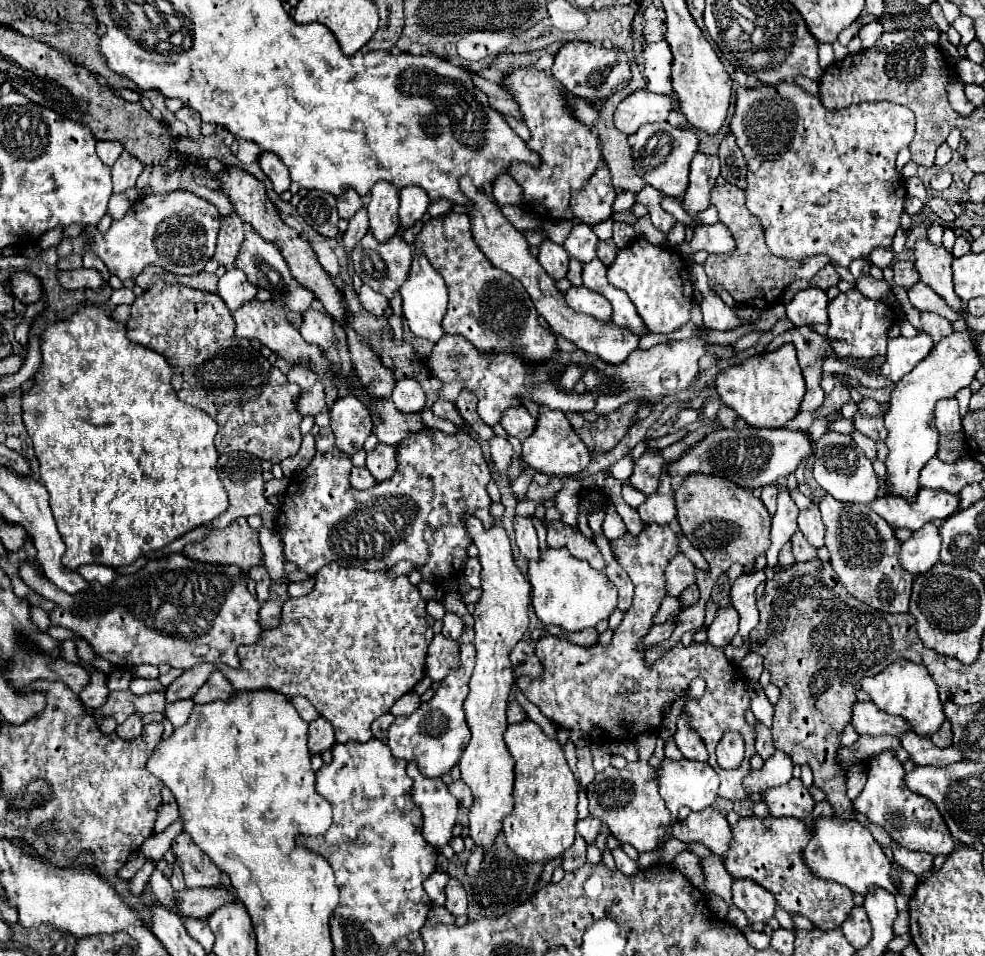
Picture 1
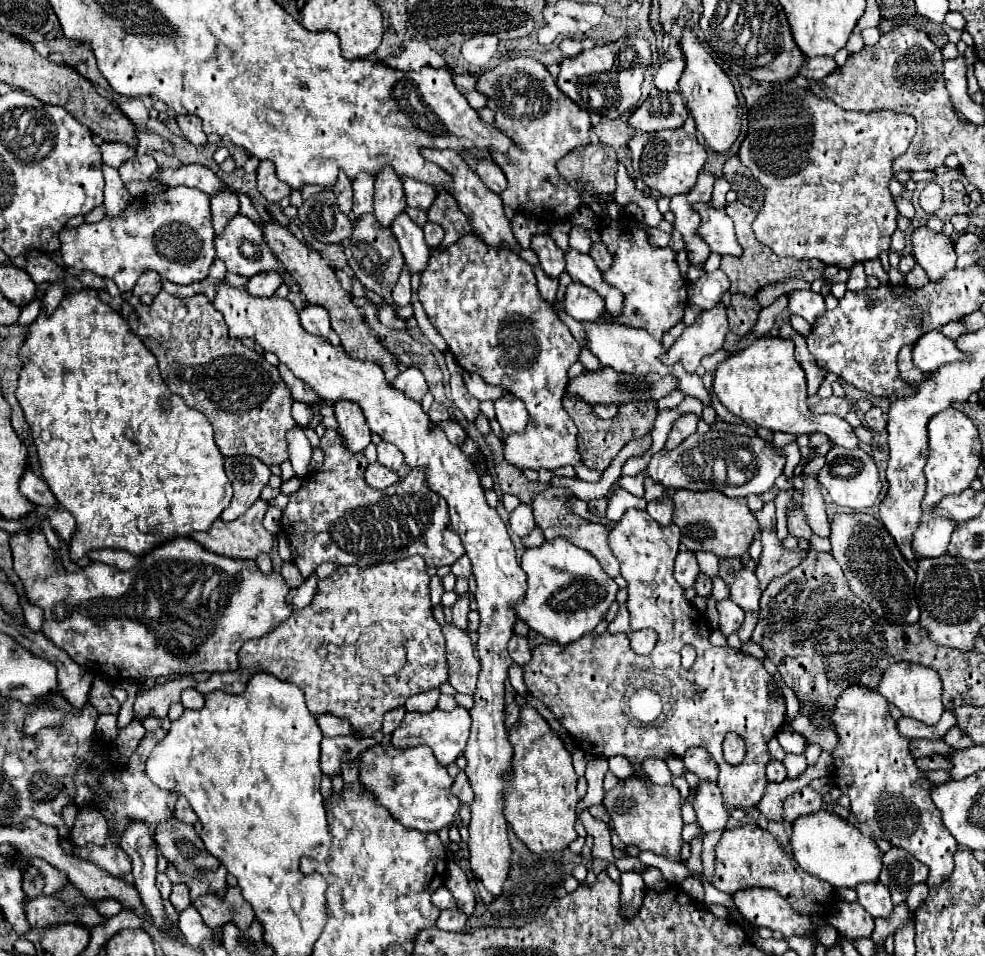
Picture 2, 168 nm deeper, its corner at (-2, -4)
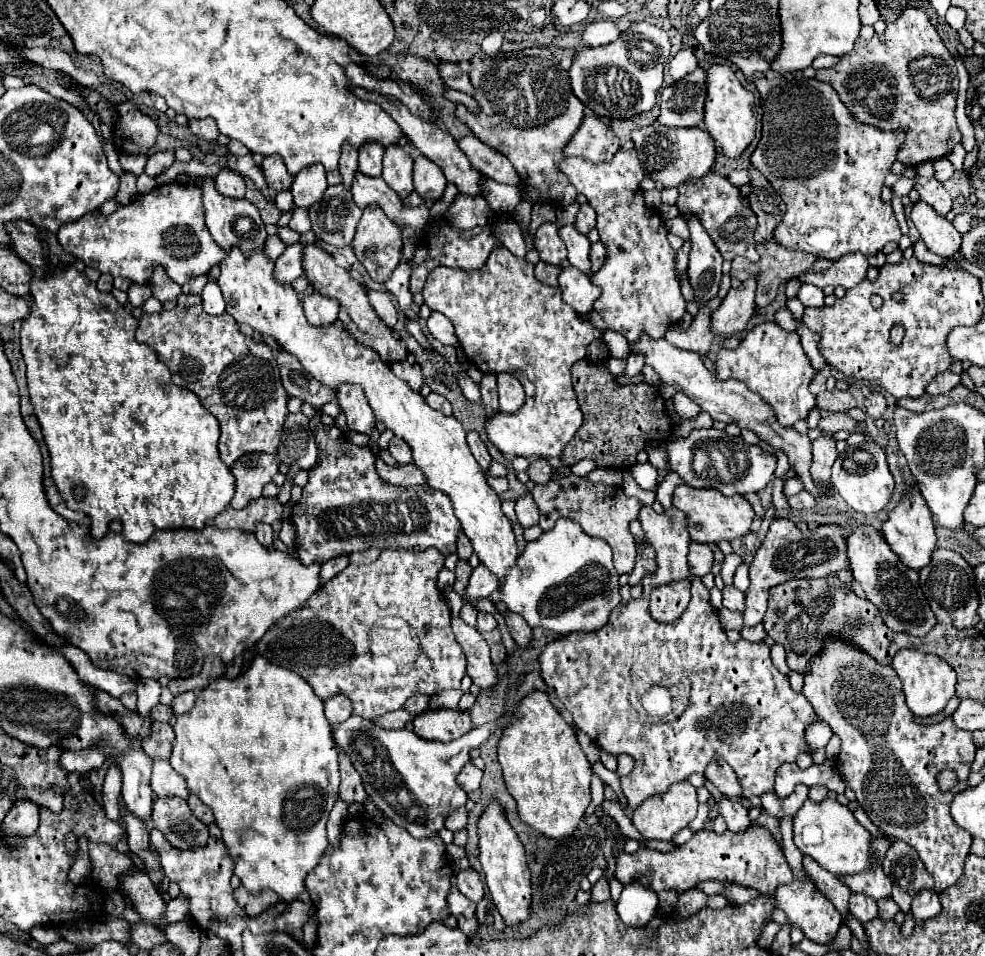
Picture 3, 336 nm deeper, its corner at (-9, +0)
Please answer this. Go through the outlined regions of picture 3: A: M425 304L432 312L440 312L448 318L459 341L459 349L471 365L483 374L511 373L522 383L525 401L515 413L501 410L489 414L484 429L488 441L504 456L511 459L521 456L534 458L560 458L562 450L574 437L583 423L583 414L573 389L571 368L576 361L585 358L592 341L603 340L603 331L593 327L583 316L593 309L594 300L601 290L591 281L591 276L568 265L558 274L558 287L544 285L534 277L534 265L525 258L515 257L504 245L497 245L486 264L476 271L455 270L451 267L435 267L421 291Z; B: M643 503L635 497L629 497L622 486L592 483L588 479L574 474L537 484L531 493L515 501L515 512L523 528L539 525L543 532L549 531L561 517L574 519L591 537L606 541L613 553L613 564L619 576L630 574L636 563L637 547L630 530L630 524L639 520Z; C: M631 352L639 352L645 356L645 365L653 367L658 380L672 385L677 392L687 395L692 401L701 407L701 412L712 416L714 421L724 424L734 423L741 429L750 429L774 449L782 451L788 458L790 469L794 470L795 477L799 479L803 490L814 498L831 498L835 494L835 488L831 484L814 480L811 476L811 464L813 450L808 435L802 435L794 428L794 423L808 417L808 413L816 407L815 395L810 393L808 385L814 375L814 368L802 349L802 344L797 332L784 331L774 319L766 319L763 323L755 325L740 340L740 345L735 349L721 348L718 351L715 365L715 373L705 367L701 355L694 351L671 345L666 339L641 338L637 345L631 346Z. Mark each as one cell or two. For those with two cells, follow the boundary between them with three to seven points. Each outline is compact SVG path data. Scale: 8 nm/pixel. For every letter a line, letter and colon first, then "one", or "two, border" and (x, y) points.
A: two, border (558, 287), (561, 298), (582, 316)
B: two, border (531, 493), (531, 497), (537, 507), (539, 524)
C: two, border (715, 373), (720, 379), (736, 378), (743, 382), (772, 408), (780, 423), (792, 426)

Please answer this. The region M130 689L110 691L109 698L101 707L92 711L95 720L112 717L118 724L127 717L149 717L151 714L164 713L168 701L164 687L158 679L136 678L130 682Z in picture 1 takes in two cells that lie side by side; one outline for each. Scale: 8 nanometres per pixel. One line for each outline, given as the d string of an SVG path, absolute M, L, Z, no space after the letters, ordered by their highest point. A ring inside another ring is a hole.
M136 678L132 679L130 682L130 691L134 693L134 695L144 695L149 691L164 691L166 687L164 687L158 679L145 679L145 678Z
M130 689L110 691L109 698L101 707L92 711L95 720L112 717L118 724L124 723L127 717L149 717L151 714L164 713L168 701L165 690L149 691L144 695L134 695Z

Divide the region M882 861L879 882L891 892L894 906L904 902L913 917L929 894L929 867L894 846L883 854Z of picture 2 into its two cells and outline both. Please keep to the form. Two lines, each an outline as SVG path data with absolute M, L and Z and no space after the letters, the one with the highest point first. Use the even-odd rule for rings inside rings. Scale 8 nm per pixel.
M892 846L882 861L879 882L891 892L894 906L907 899L911 887L929 878L929 867L899 847Z
M921 882L911 887L909 895L904 903L907 904L912 917L916 913L916 910L918 910L919 906L924 903L924 899L928 897L929 889L927 882Z

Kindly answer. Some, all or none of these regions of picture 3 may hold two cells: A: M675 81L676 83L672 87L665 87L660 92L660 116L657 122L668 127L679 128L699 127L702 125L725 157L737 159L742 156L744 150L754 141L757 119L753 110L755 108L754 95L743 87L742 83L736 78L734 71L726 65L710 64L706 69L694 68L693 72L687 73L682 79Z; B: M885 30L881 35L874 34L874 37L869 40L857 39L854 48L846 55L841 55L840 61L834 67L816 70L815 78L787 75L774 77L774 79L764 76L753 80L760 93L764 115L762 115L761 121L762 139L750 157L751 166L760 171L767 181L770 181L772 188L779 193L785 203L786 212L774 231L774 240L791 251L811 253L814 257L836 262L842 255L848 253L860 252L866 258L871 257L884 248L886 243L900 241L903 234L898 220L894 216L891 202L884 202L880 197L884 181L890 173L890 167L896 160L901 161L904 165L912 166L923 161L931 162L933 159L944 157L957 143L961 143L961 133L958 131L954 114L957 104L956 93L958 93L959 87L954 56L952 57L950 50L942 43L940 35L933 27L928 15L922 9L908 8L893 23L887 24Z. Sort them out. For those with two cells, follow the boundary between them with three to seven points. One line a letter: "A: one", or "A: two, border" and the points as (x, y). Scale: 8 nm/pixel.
A: two, border (705, 69), (706, 97), (703, 106), (702, 124)
B: two, border (815, 78), (827, 82), (858, 121), (881, 130), (898, 129), (903, 135), (897, 159)

